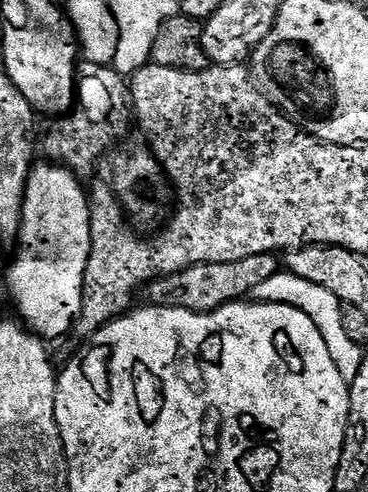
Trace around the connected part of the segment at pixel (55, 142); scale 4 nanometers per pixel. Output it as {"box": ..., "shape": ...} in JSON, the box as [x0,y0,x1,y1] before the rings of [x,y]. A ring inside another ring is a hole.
{"box":[40,61,132,176],"shape":[[[83,61],[76,73],[76,105],[65,116],[59,117],[50,126],[46,139],[41,139],[40,150],[47,154],[49,161],[61,164],[79,176],[85,176],[126,133],[132,130],[132,99],[127,79],[117,74],[113,65],[101,66]]]}

